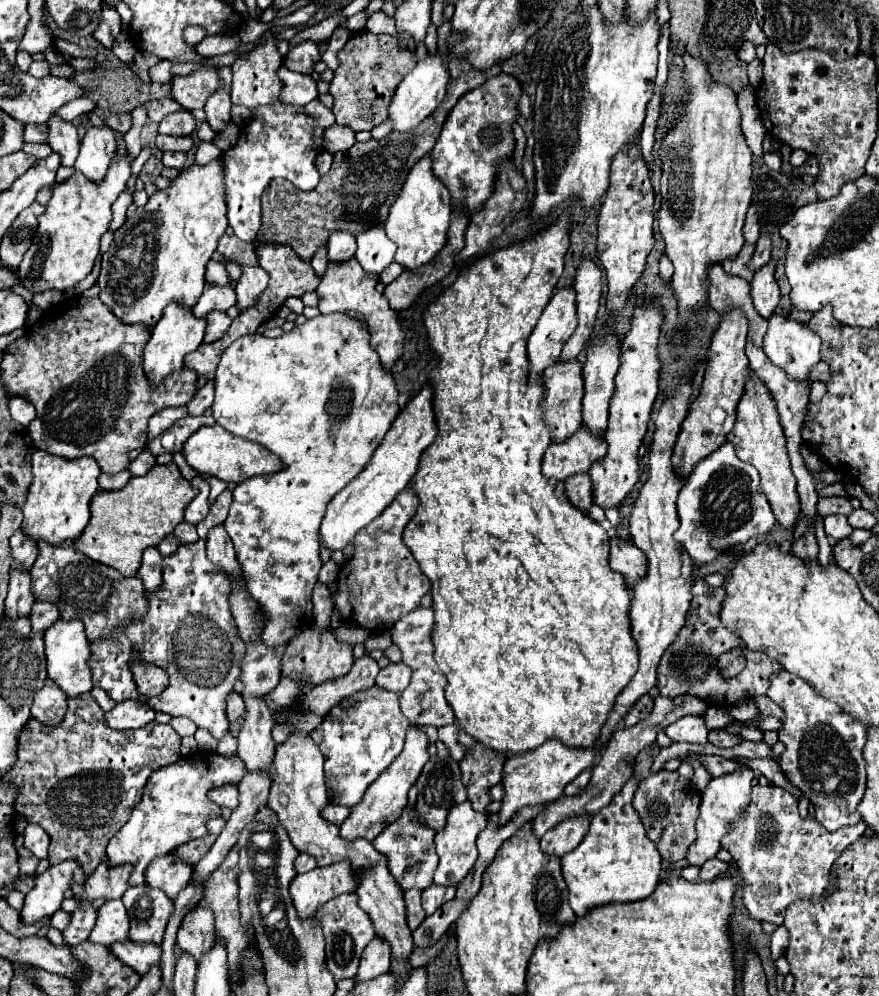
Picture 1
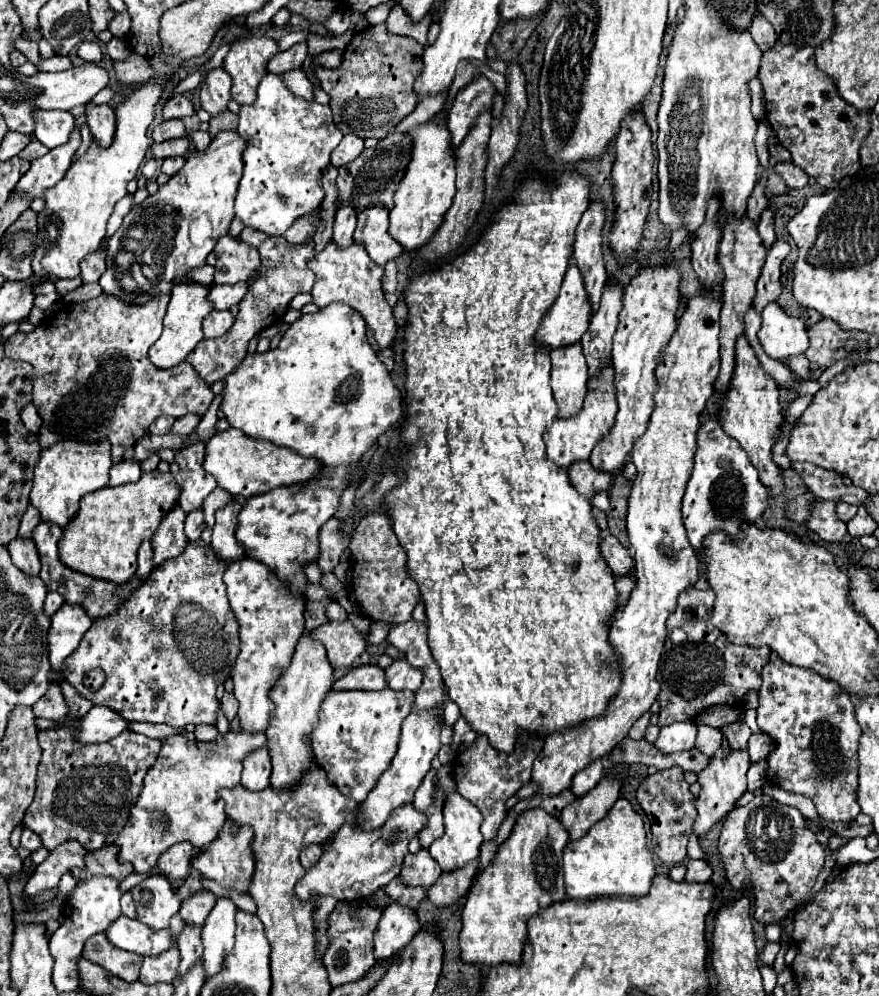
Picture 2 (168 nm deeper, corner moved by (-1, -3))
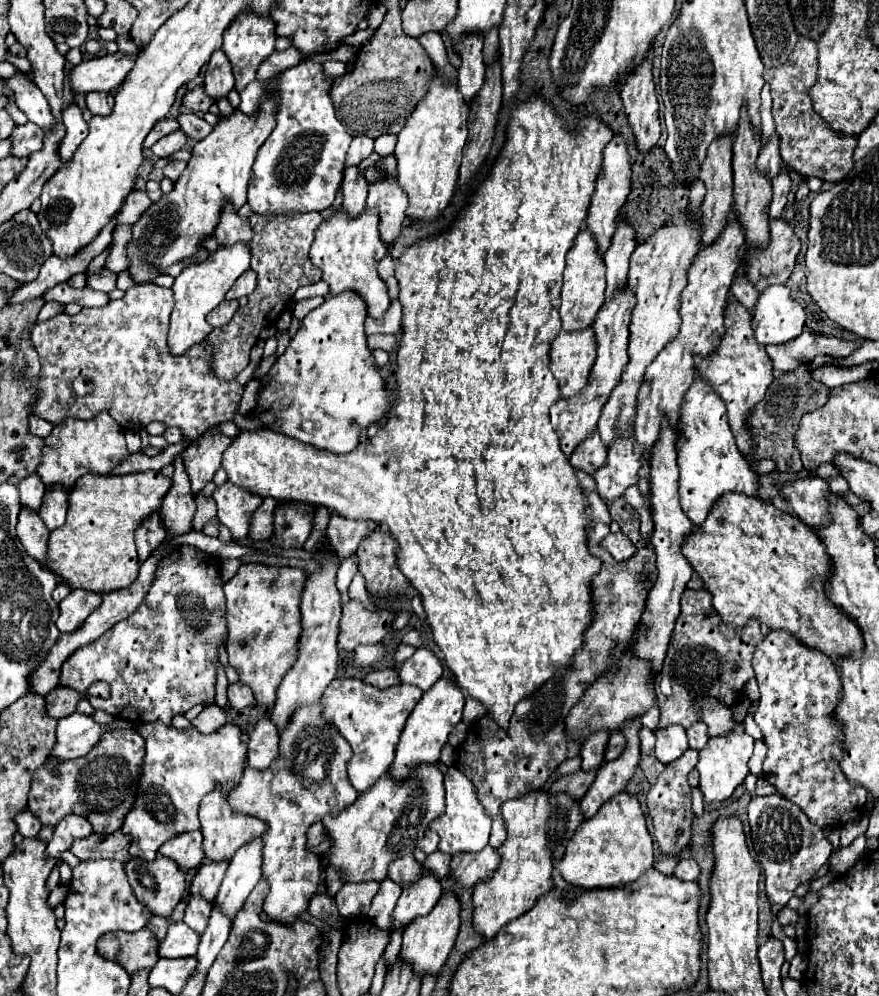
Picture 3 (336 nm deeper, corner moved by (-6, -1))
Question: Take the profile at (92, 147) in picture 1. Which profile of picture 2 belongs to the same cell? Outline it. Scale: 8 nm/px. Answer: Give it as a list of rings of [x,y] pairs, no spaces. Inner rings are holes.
[[[89,102],[87,106],[87,124],[91,128],[91,134],[99,140],[101,146],[107,146],[115,134],[115,114],[109,104],[93,104]]]

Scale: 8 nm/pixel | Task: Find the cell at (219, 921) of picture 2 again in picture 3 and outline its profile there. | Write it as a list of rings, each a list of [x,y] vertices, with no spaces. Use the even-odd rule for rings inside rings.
[[[254,840],[232,856],[222,886],[216,896],[216,908],[224,912],[230,920],[238,914],[242,904],[246,902],[252,888],[262,878],[262,840]]]

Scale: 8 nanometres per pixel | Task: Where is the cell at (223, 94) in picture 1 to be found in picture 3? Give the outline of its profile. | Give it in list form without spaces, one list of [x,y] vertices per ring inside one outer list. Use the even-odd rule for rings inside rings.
[[[216,50],[208,62],[208,68],[206,68],[204,90],[210,98],[220,100],[220,98],[226,98],[232,88],[234,88],[232,64],[222,50]]]

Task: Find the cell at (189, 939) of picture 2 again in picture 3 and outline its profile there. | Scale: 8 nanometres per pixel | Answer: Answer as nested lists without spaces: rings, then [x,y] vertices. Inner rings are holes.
[[[190,896],[188,898],[188,906],[184,912],[184,922],[198,934],[202,934],[206,930],[208,918],[210,918],[210,910],[212,904],[206,902],[202,896]]]

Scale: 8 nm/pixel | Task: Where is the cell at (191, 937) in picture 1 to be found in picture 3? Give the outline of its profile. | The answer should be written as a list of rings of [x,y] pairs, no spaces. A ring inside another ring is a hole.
[[[206,862],[206,864],[202,864],[198,868],[198,874],[192,880],[190,894],[204,896],[204,900],[212,902],[216,898],[220,884],[222,884],[226,868],[228,868],[226,862]]]

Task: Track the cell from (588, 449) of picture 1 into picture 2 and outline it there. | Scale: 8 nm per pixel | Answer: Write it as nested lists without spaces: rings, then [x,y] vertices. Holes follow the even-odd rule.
[[[605,366],[601,374],[593,376],[589,380],[589,392],[585,396],[583,408],[571,416],[571,418],[555,418],[555,422],[545,432],[545,444],[547,444],[547,456],[551,462],[555,462],[561,468],[569,468],[573,462],[587,460],[593,446],[603,438],[607,430],[611,430],[615,422],[617,402],[615,402],[615,370],[613,366]]]

